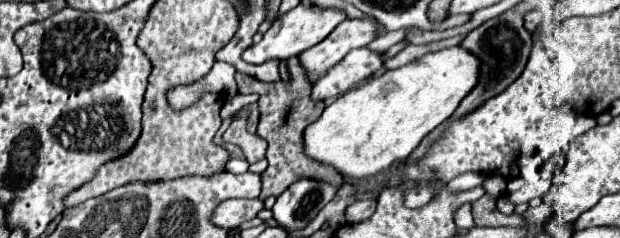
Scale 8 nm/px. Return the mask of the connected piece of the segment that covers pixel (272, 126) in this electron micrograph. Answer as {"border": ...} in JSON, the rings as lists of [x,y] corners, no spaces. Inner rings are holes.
{"border":[[[293,56],[287,62],[289,68],[289,80],[277,80],[277,82],[261,82],[255,78],[249,78],[241,72],[235,74],[237,86],[241,94],[251,94],[257,92],[259,98],[259,110],[261,110],[261,120],[259,120],[259,128],[257,128],[257,136],[261,136],[263,140],[267,140],[267,152],[265,158],[269,162],[267,170],[261,174],[263,180],[263,190],[261,190],[261,200],[265,200],[267,196],[279,196],[283,190],[287,190],[293,180],[297,178],[317,178],[317,180],[325,180],[329,184],[339,186],[343,182],[341,174],[327,164],[321,164],[313,158],[309,158],[305,154],[305,146],[303,146],[303,130],[315,122],[323,110],[325,104],[323,102],[315,102],[311,100],[311,88],[313,82],[305,76],[305,70],[299,62],[299,56]]]}

